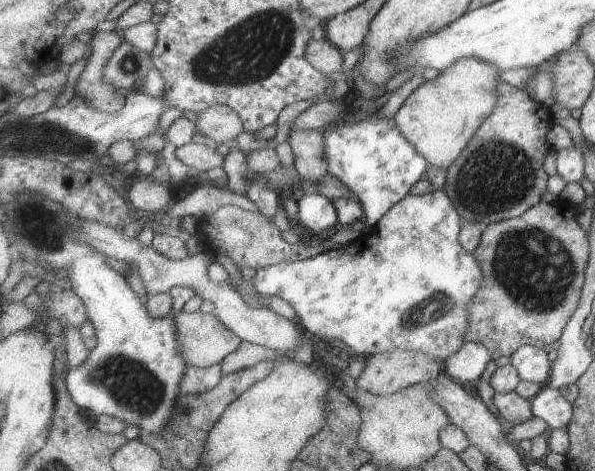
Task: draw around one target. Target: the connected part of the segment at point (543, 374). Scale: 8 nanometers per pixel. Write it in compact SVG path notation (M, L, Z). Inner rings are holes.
M524 345L510 357L510 363L518 370L521 380L545 386L552 376L553 361L548 353L534 345Z

